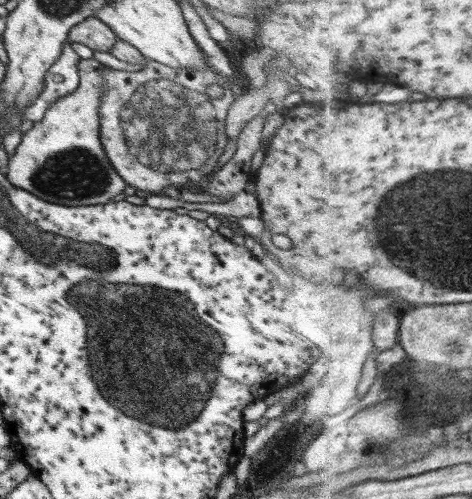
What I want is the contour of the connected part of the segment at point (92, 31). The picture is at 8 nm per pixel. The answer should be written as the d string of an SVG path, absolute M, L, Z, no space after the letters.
M95 16L88 17L71 28L69 43L82 43L93 51L111 51L118 40L117 34Z

